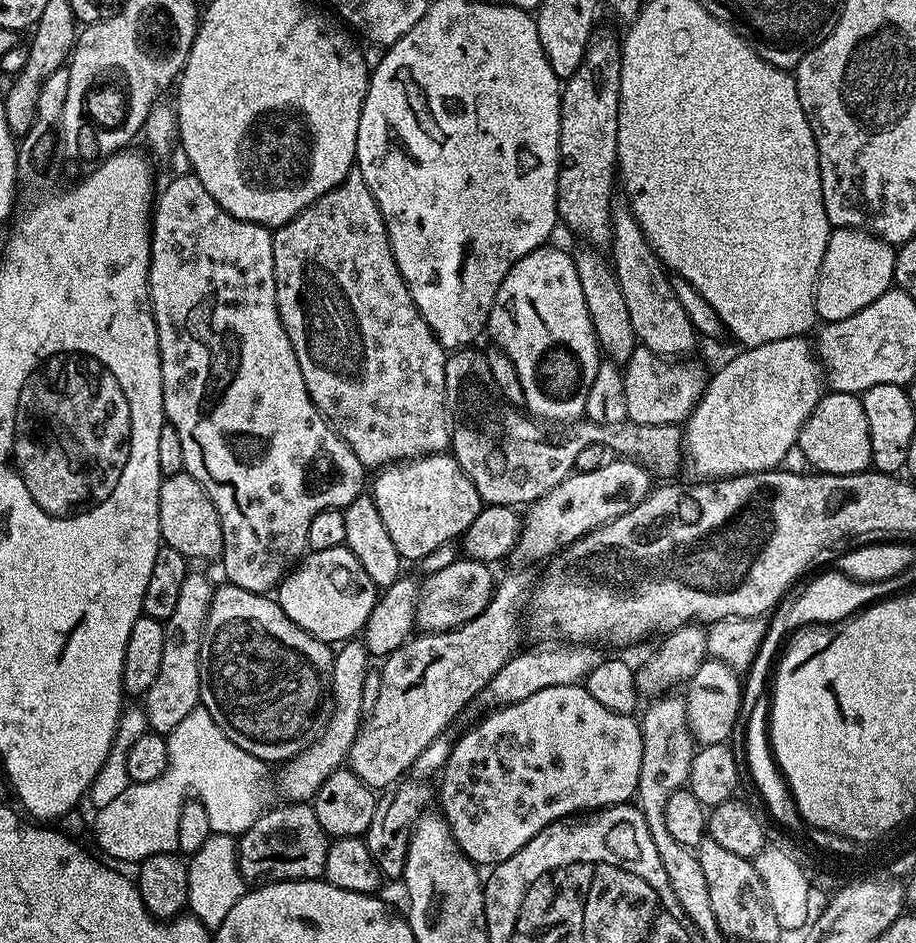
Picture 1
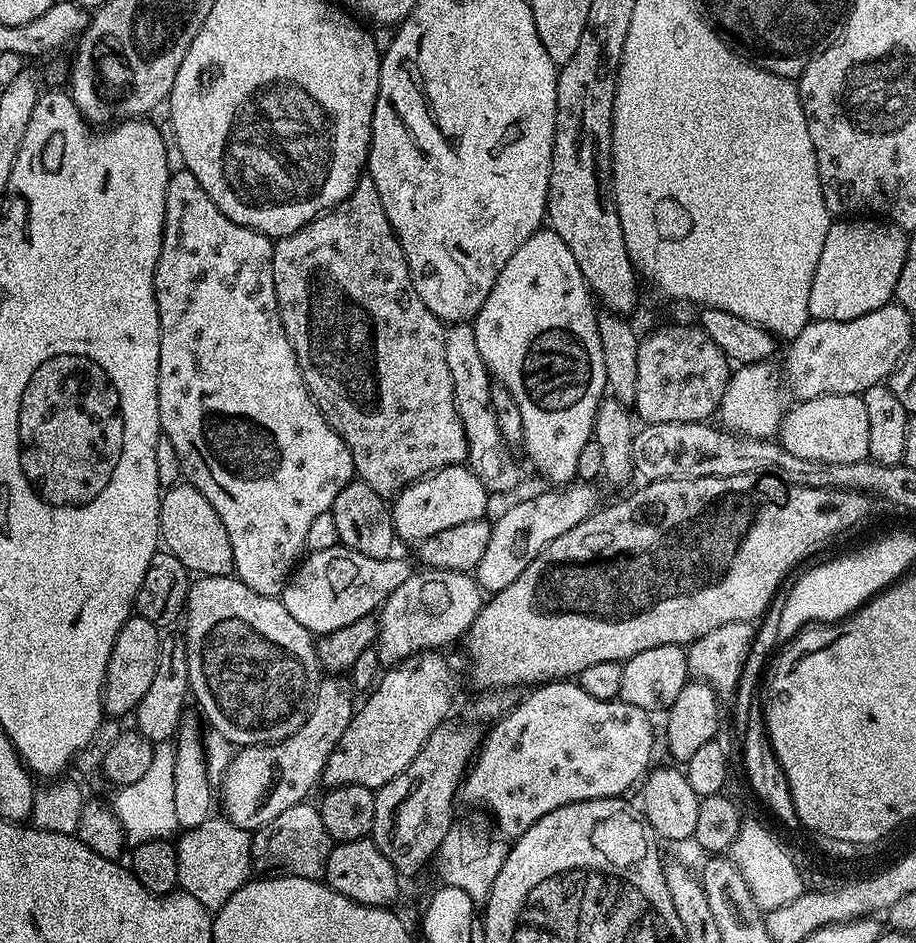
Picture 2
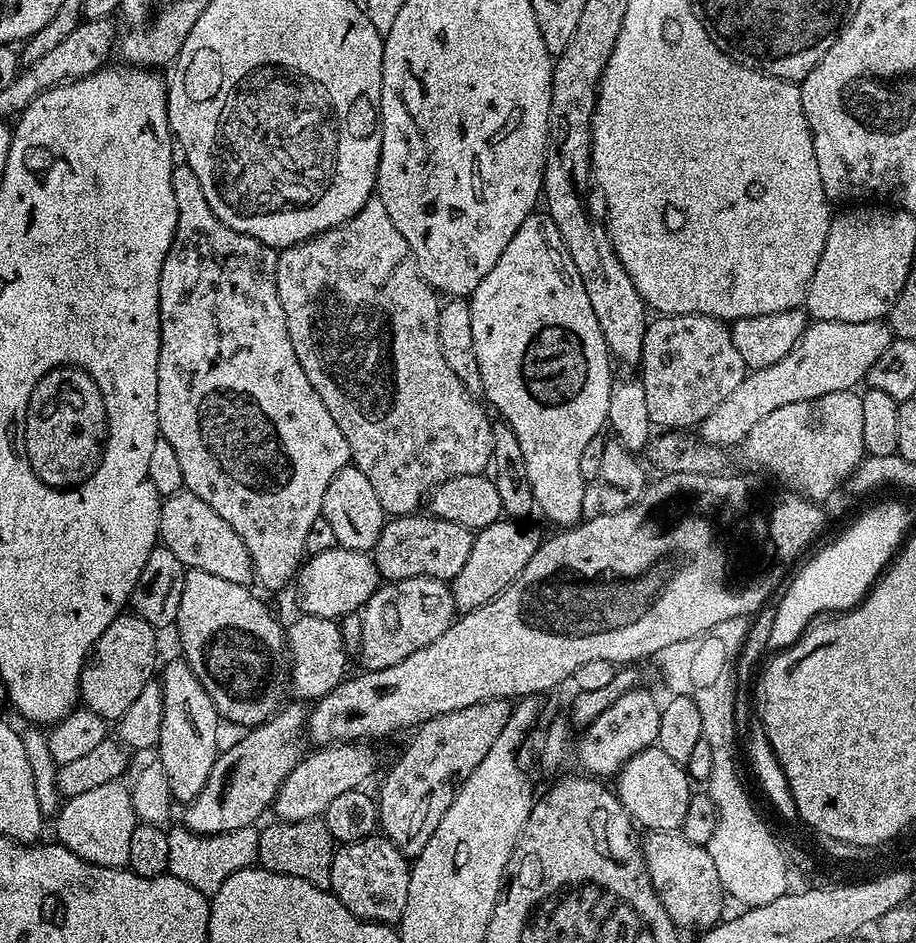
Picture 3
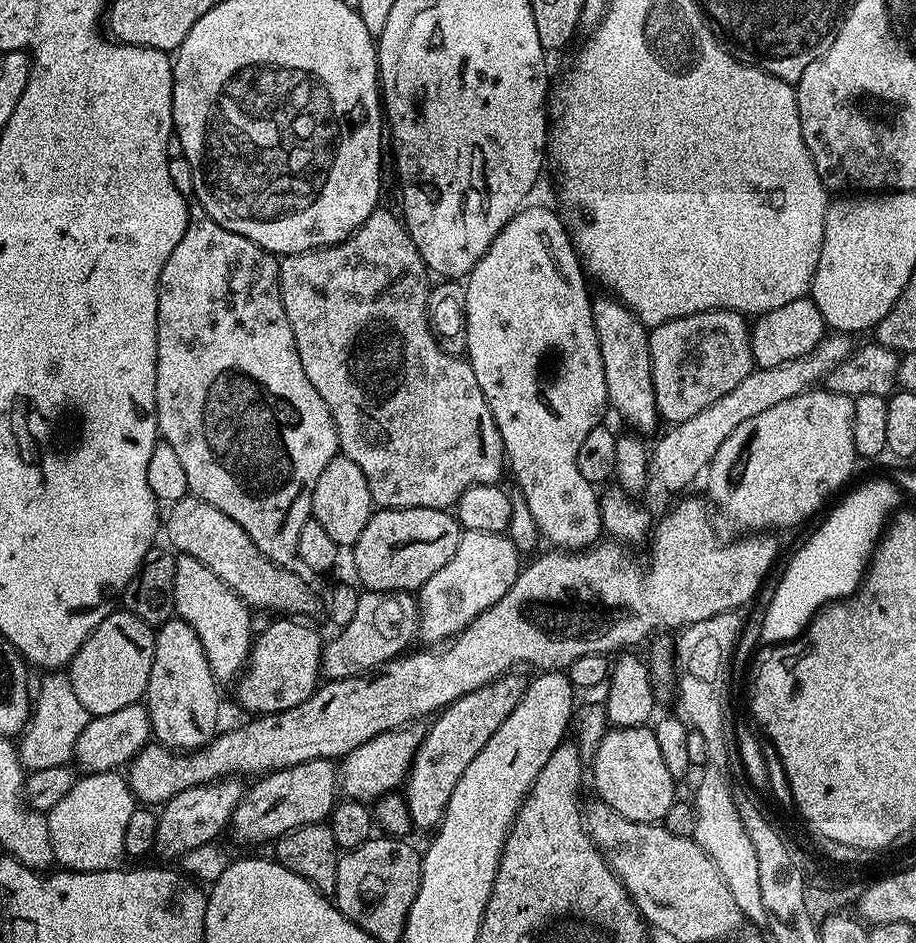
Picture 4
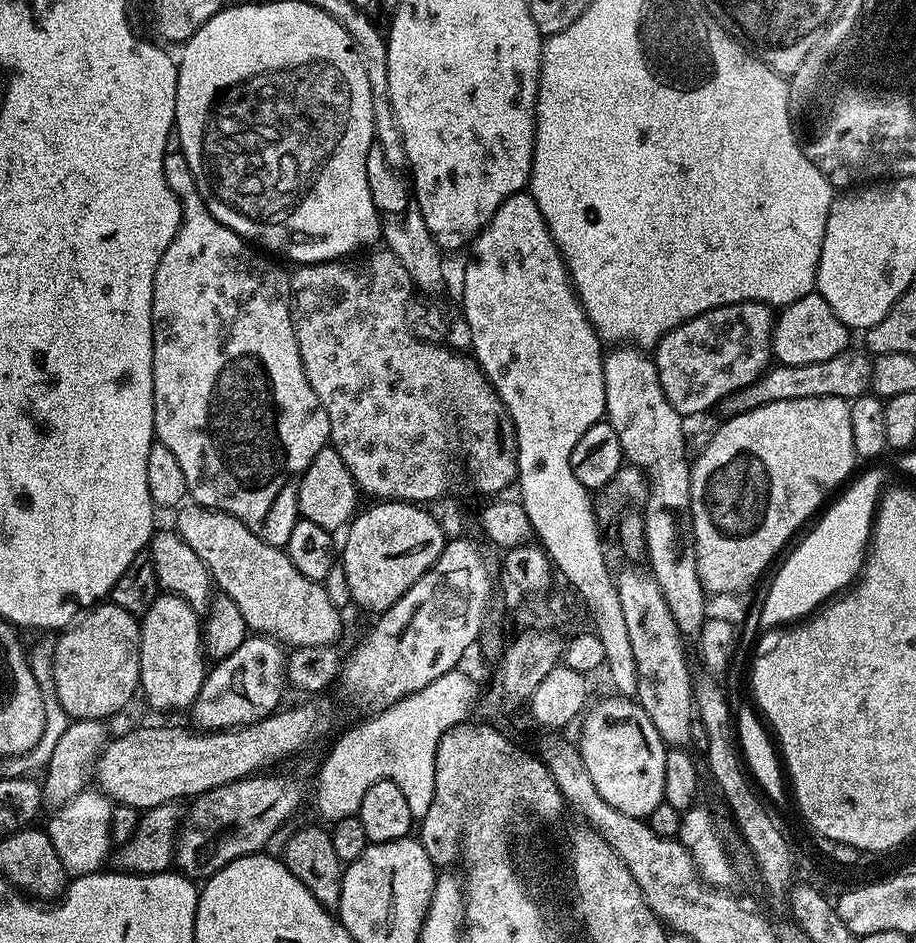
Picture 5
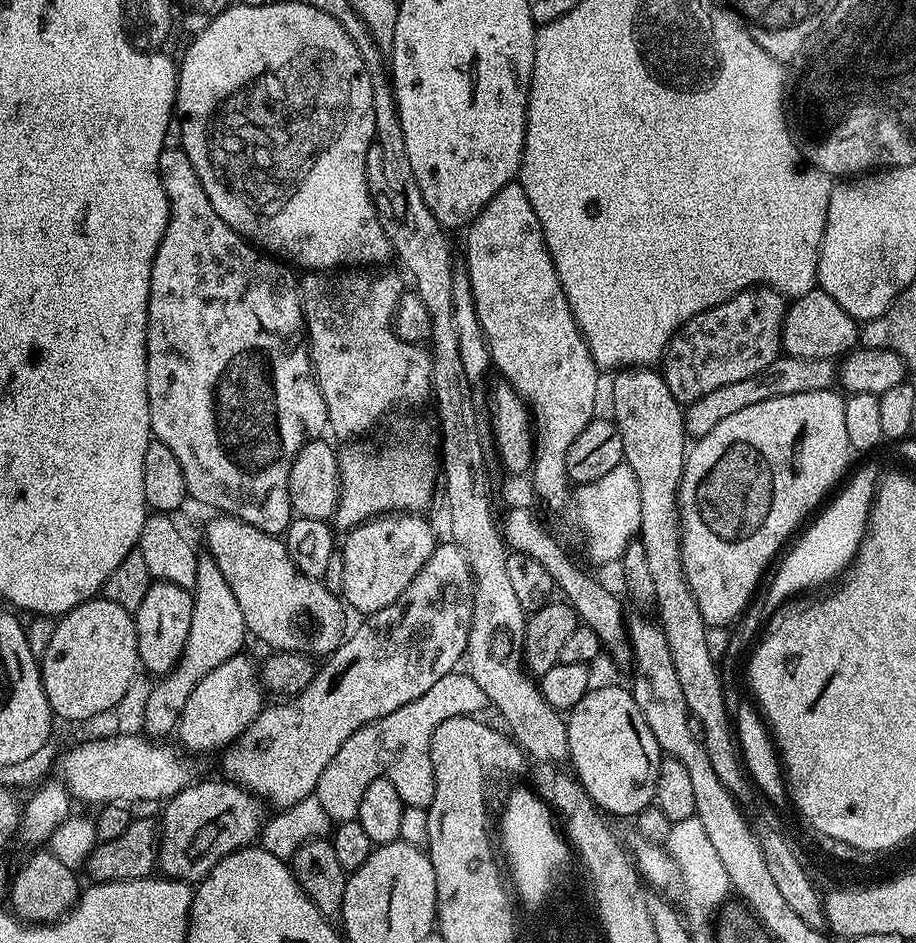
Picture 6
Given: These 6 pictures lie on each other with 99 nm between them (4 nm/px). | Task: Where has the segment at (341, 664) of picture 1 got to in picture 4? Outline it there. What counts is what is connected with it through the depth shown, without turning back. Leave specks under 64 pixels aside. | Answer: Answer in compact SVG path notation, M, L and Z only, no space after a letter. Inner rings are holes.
M225 778L215 781L211 784L199 784L198 786L190 786L190 790L182 790L176 792L168 800L165 800L158 812L156 821L156 839L154 841L155 855L175 856L181 858L188 851L197 850L199 847L213 843L217 839L215 837L220 831L229 827L234 810L238 806L241 796L244 795L245 785L239 784L239 779Z

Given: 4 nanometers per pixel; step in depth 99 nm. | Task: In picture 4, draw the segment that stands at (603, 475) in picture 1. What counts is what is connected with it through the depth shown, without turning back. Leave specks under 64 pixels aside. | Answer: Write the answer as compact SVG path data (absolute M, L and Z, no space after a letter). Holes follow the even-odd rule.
M461 531L454 558L418 590L419 639L444 642L456 636L463 628L470 626L478 614L490 610L490 606L494 606L494 602L498 602L498 598L502 598L510 586L514 586L521 567L522 554L504 532Z

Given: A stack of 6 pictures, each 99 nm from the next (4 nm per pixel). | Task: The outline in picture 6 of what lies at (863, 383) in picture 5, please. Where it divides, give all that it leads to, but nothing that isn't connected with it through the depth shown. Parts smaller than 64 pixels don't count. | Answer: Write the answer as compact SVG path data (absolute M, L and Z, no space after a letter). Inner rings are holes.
M781 354L774 362L770 362L770 366L766 366L766 370L750 378L742 378L742 382L718 386L718 390L710 390L710 394L687 405L684 408L684 431L692 438L705 436L710 434L710 430L714 430L714 426L718 426L718 422L730 418L730 414L738 414L738 410L746 410L746 406L754 406L770 398L786 398L786 394L806 394L814 390L826 390L832 388L837 380L838 368L831 360Z

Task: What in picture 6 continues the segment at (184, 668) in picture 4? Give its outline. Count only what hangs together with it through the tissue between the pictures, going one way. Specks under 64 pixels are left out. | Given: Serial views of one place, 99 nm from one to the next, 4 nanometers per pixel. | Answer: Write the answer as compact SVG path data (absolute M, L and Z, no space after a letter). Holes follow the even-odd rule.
M165 580L155 581L146 590L146 596L142 598L142 606L138 606L134 614L138 654L145 673L161 678L168 675L179 663L190 632L192 600L193 593L189 589L174 586L174 582Z

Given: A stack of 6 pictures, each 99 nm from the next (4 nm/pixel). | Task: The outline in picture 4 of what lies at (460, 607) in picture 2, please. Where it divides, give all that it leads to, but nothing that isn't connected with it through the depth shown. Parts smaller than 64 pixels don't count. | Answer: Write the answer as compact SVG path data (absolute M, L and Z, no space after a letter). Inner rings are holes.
M361 591L358 598L357 613L348 625L336 632L332 641L323 645L320 654L320 670L328 680L341 680L351 676L361 676L387 660L395 660L409 647L408 643L417 639L420 631L420 605L415 595L407 592L370 592Z

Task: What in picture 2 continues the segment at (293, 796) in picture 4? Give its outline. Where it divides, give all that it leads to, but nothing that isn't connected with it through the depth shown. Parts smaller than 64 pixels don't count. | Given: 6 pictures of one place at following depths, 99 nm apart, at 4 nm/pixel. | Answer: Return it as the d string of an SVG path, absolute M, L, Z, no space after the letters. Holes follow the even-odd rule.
M440 650L419 652L389 667L367 693L368 701L353 711L350 726L324 767L323 783L328 788L343 784L378 789L389 784L422 750L426 738L449 719L452 699L460 680L456 668Z

